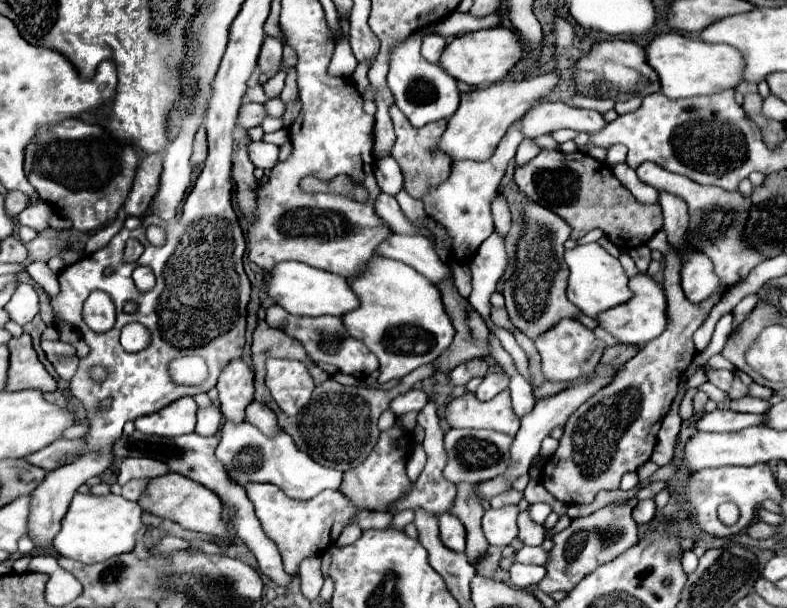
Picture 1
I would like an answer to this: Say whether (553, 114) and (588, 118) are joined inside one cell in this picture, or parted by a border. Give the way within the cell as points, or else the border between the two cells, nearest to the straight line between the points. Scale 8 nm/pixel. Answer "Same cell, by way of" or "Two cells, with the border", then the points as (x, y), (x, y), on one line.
Same cell, by way of (571, 118)

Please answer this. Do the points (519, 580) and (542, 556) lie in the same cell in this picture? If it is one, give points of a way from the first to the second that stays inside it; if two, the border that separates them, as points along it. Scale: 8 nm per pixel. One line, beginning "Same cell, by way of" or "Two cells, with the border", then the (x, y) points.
Two cells, with the border (511, 561), (545, 566)

